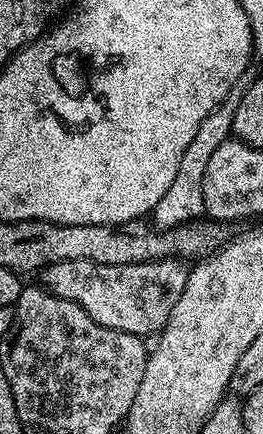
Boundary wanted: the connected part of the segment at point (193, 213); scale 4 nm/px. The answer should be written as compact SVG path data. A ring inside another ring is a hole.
M235 85L231 92L211 111L199 124L199 132L187 144L187 152L183 152L183 160L179 160L179 168L175 172L175 180L171 180L171 188L163 192L163 200L155 204L151 215L151 222L158 231L174 230L176 226L184 226L190 222L198 221L205 214L205 201L203 200L203 172L207 172L207 160L219 144L223 144L230 137L233 129L235 108L241 99L242 87Z

